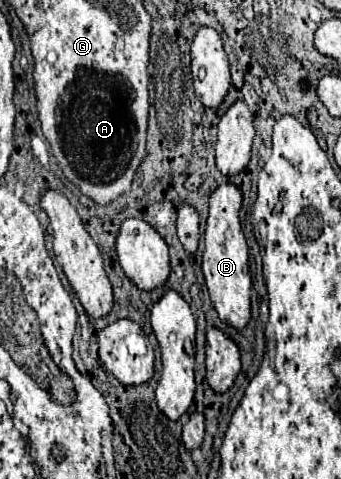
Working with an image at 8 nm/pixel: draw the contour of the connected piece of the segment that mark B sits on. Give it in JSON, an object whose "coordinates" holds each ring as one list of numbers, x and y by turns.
{"coordinates":[[223,183,209,195,209,217,205,227,205,251,203,251,203,275,209,297,219,313,219,319,235,329,243,329,251,317,251,277,247,273,249,247,239,223,241,191,235,183]]}

